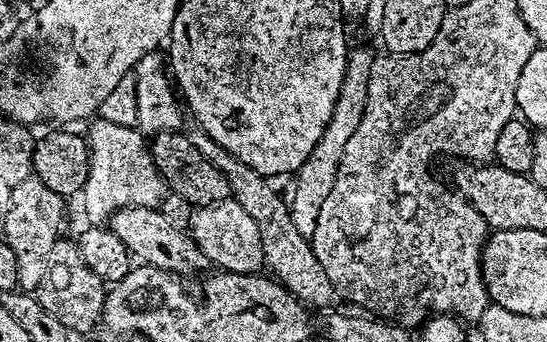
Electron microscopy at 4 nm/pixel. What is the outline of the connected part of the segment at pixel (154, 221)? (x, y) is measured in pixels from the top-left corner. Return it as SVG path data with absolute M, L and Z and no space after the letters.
M134 206L120 209L111 217L110 227L114 234L118 234L118 238L122 238L122 242L126 242L133 257L145 265L174 272L181 278L189 278L195 272L209 267L206 254L194 242L191 231L170 222L170 218L166 218L159 207Z

